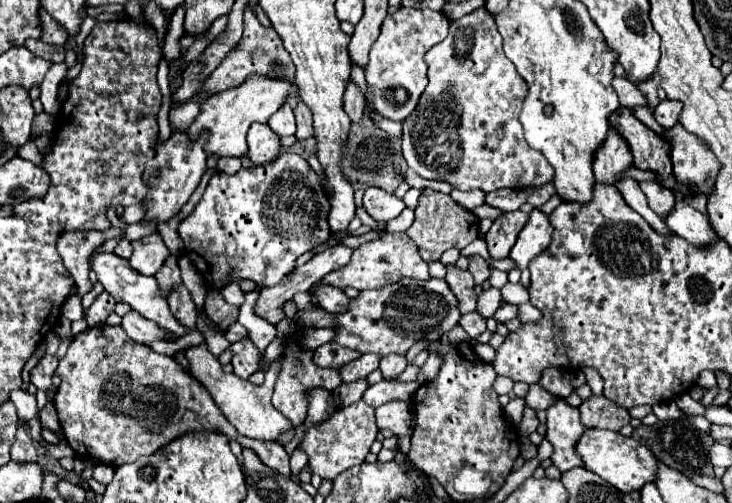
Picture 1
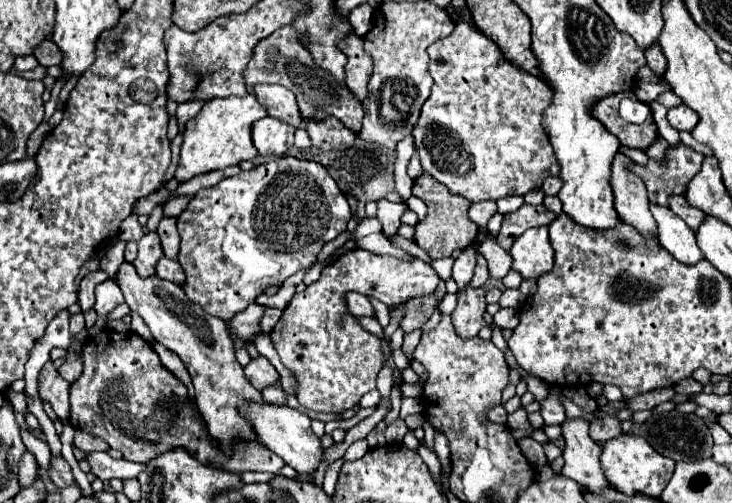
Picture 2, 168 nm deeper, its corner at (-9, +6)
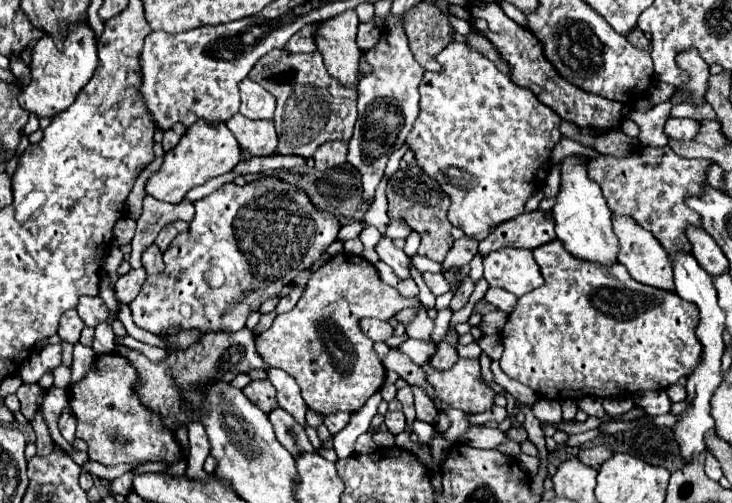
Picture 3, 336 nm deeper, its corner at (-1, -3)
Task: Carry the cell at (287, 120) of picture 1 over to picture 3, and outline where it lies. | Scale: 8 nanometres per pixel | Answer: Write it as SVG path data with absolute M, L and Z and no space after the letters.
M251 78L239 82L239 94L241 94L241 114L251 120L273 120L275 112L275 96L271 96L267 90L263 90L257 82Z

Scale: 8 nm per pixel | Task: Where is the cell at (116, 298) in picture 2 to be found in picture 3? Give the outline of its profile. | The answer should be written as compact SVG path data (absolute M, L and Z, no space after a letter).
M81 296L77 304L77 312L85 322L85 326L91 326L91 328L109 320L109 308L99 296Z

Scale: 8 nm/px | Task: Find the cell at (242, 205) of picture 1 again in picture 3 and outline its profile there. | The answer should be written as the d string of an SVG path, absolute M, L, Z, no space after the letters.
M259 178L259 180L253 180L251 184L245 184L245 186L237 186L237 184L223 184L219 190L215 190L213 194L201 198L195 202L195 218L189 226L187 232L175 236L175 240L169 244L169 248L163 252L163 262L165 262L165 270L159 272L157 276L147 276L147 280L143 282L143 288L141 292L137 294L137 298L129 304L131 308L131 314L133 314L133 322L151 332L151 334L157 334L157 336L165 336L165 334L175 334L179 332L179 328L199 328L199 332L237 332L245 326L245 320L249 318L249 314L257 312L259 306L269 300L269 298L275 298L283 286L291 284L291 280L305 268L313 266L321 254L327 250L329 244L333 244L337 240L337 232L339 232L341 224L335 216L327 214L327 212L319 212L311 202L309 198L299 190L299 188L293 188L277 178Z

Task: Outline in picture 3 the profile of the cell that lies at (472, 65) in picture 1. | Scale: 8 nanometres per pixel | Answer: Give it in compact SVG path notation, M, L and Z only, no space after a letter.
M451 42L435 56L435 60L443 66L443 70L423 74L423 82L419 86L421 110L413 130L407 136L407 144L415 152L417 164L431 178L435 178L443 192L451 198L449 222L461 228L467 238L481 242L497 224L523 214L527 198L543 184L551 166L551 150L561 138L561 118L551 108L541 104L535 94L517 86L509 76L501 74L489 58L467 44Z

